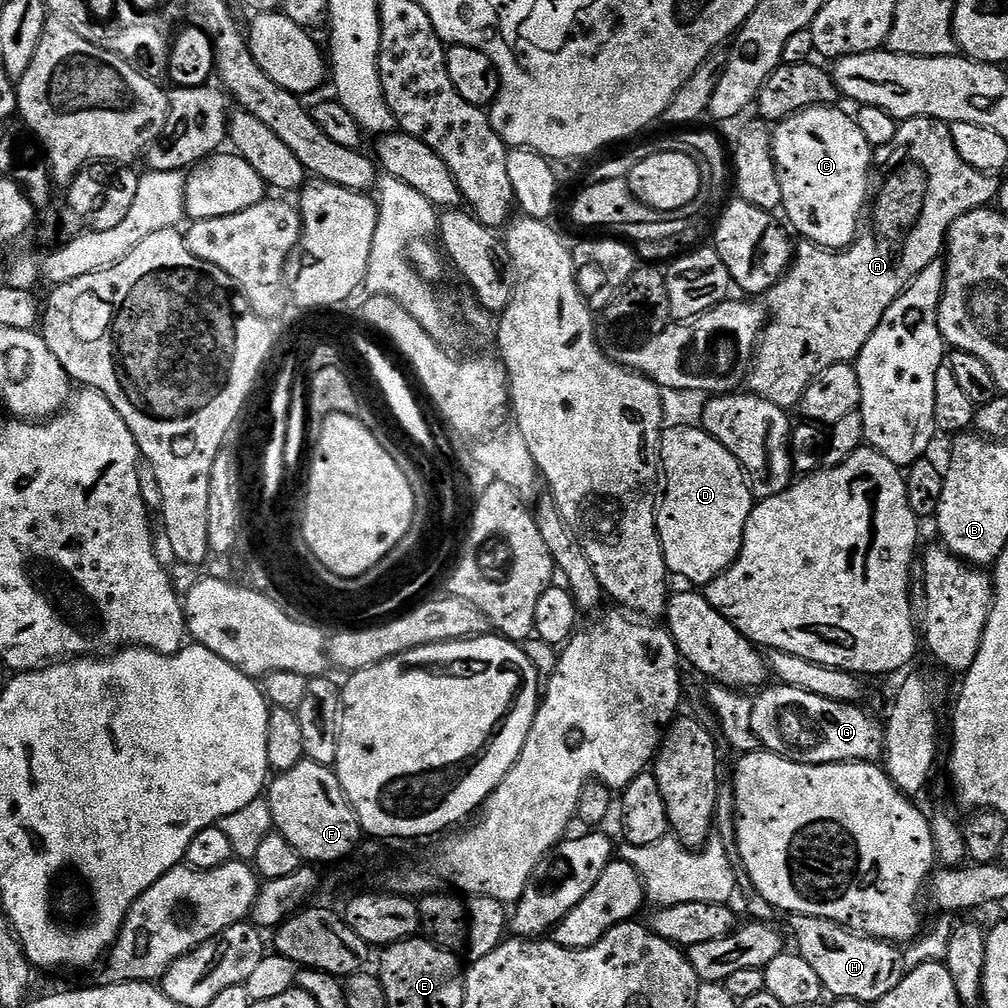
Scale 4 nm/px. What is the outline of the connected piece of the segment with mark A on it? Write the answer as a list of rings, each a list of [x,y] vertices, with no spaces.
[[[919,116],[913,120],[903,121],[897,127],[894,148],[895,150],[904,152],[904,157],[901,158],[900,165],[885,178],[884,185],[880,188],[880,193],[877,196],[875,193],[874,204],[876,200],[876,209],[873,210],[872,216],[876,219],[876,236],[861,235],[859,238],[853,240],[849,248],[837,251],[835,254],[826,254],[825,249],[817,248],[814,244],[801,243],[801,248],[799,245],[795,249],[792,267],[788,269],[779,284],[774,285],[766,293],[766,301],[768,300],[766,308],[770,313],[770,319],[767,321],[766,327],[758,341],[754,359],[750,364],[750,371],[746,376],[747,391],[751,395],[760,396],[766,402],[774,402],[774,406],[778,406],[779,408],[792,410],[799,405],[804,392],[810,386],[810,382],[814,382],[814,378],[818,374],[822,374],[822,370],[830,370],[830,366],[834,366],[835,364],[852,364],[856,357],[859,356],[862,346],[866,346],[866,342],[870,342],[870,334],[874,334],[874,330],[878,330],[878,322],[882,322],[886,310],[890,310],[892,303],[911,286],[914,278],[918,278],[918,274],[922,274],[922,270],[926,270],[926,266],[935,264],[941,259],[942,253],[945,251],[948,243],[948,231],[952,229],[952,224],[958,222],[958,218],[962,218],[962,214],[973,212],[979,208],[989,207],[999,197],[1001,181],[995,175],[979,172],[978,170],[974,170],[974,166],[960,162],[958,146],[954,146],[952,129],[943,120],[933,121],[925,116]]]

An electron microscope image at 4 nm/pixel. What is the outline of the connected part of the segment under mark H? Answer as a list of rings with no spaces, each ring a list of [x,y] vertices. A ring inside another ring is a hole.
[[[793,915],[791,920],[798,954],[806,958],[806,962],[810,962],[810,967],[818,973],[818,978],[822,978],[822,986],[829,997],[842,1000],[854,998],[872,1006],[902,982],[906,956],[889,941],[861,936],[842,924],[817,916]]]

